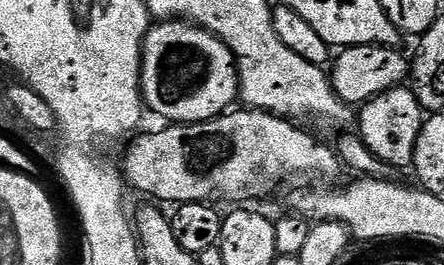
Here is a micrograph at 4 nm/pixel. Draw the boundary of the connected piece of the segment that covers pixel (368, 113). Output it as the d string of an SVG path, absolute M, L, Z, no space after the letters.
M406 85L396 86L358 107L357 134L377 160L391 165L397 172L403 172L403 169L406 171L410 167L413 160L413 148L417 144L424 117L425 111L415 93Z

